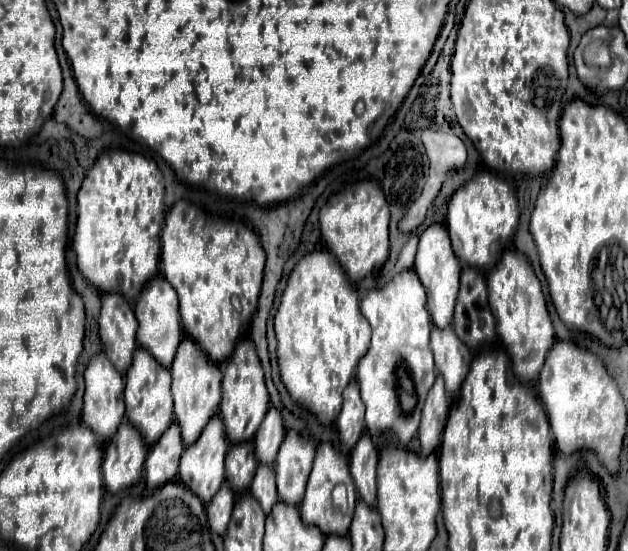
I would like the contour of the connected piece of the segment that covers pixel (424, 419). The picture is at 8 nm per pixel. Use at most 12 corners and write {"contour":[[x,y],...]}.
{"contour":[[443,377],[427,395],[421,425],[421,453],[439,447],[449,405]]}

